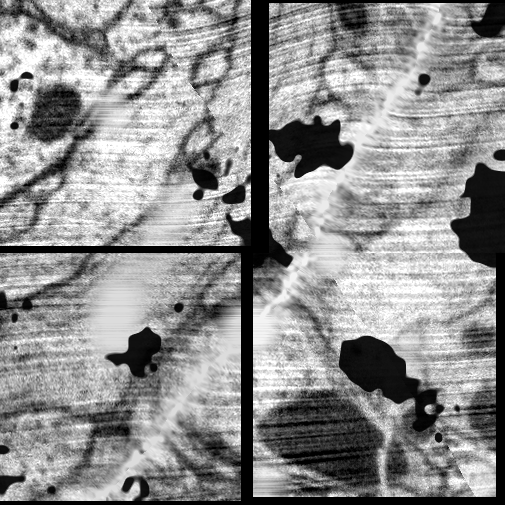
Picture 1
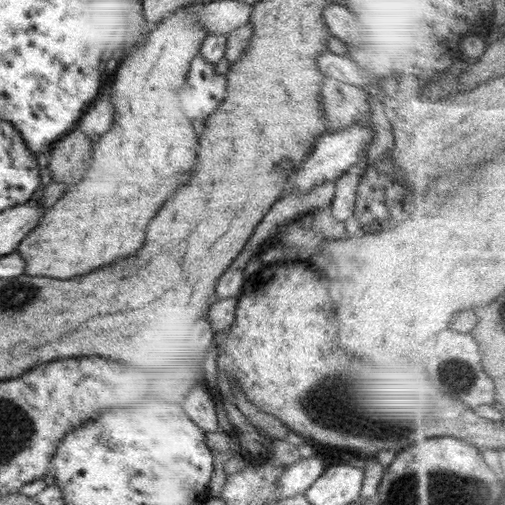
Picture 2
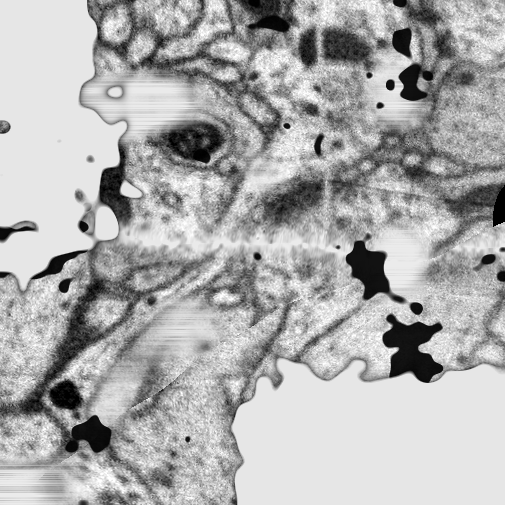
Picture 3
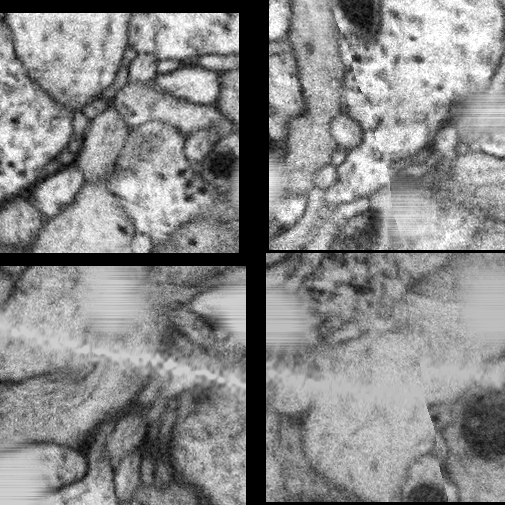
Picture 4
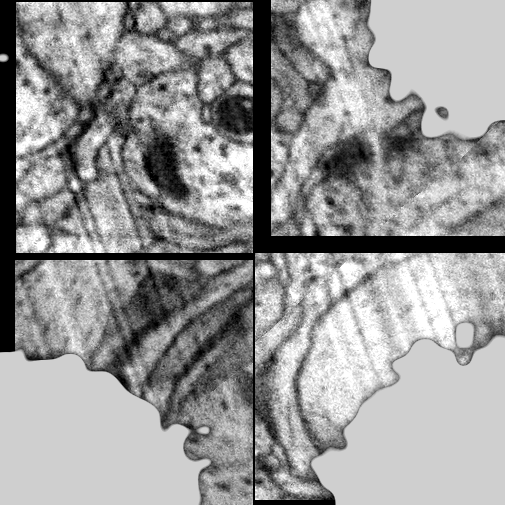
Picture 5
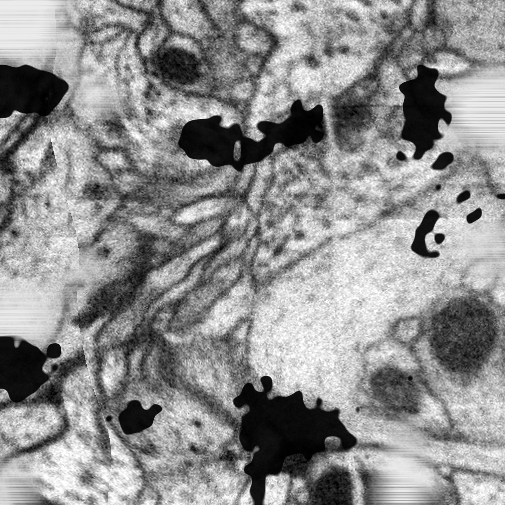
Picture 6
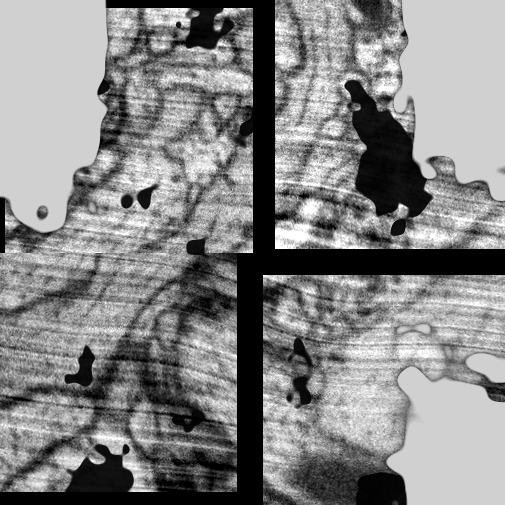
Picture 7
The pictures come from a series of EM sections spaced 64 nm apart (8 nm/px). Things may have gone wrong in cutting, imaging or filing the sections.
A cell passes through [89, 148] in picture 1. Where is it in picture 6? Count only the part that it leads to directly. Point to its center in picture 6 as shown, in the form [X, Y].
[58, 234]

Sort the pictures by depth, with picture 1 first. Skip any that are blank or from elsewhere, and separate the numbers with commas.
1, 2, 7, 4, 6, 5, 3

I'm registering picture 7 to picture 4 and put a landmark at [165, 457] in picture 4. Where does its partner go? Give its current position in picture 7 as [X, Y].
[177, 380]

